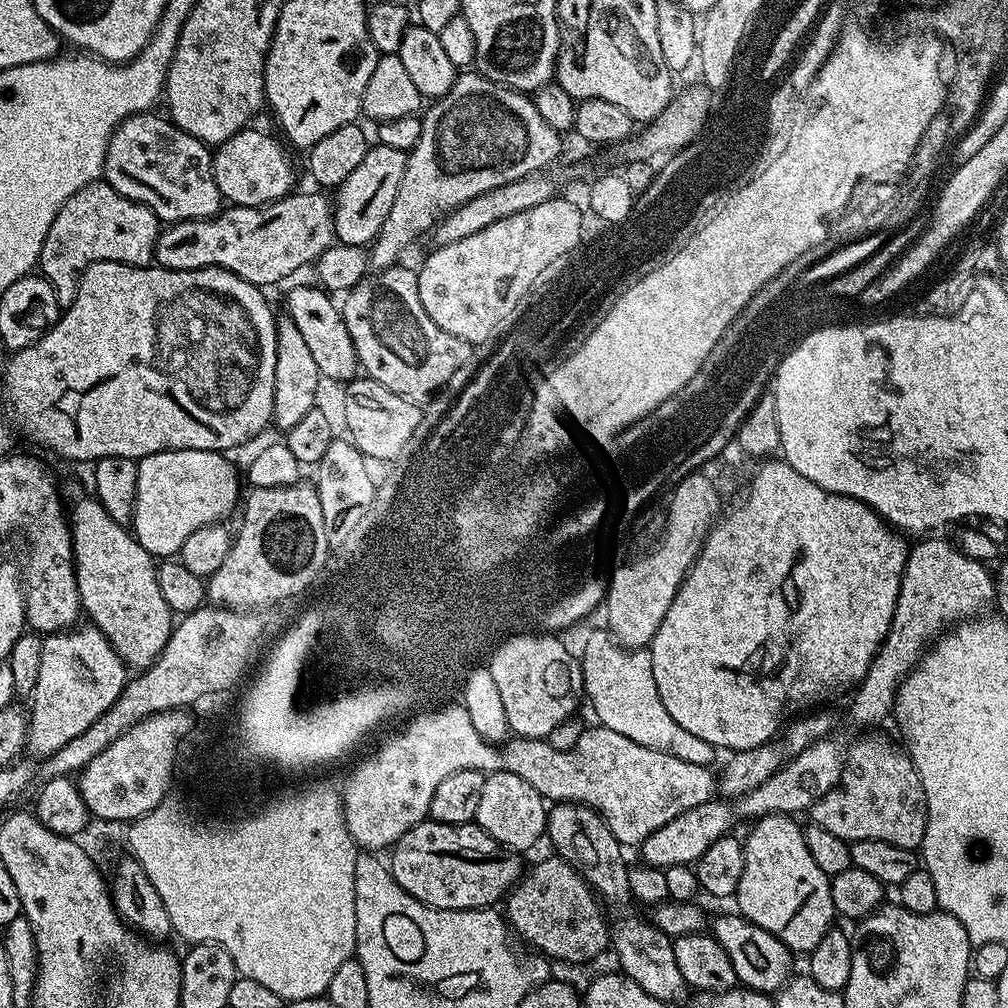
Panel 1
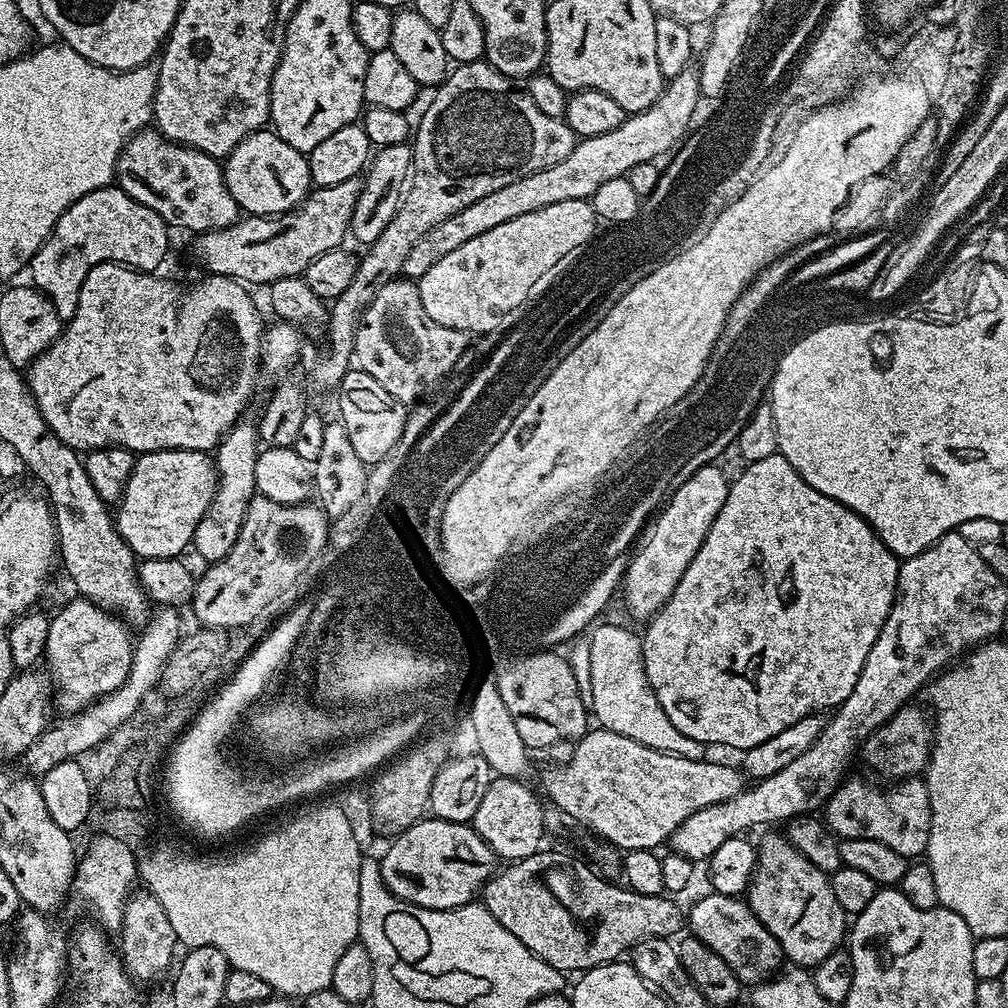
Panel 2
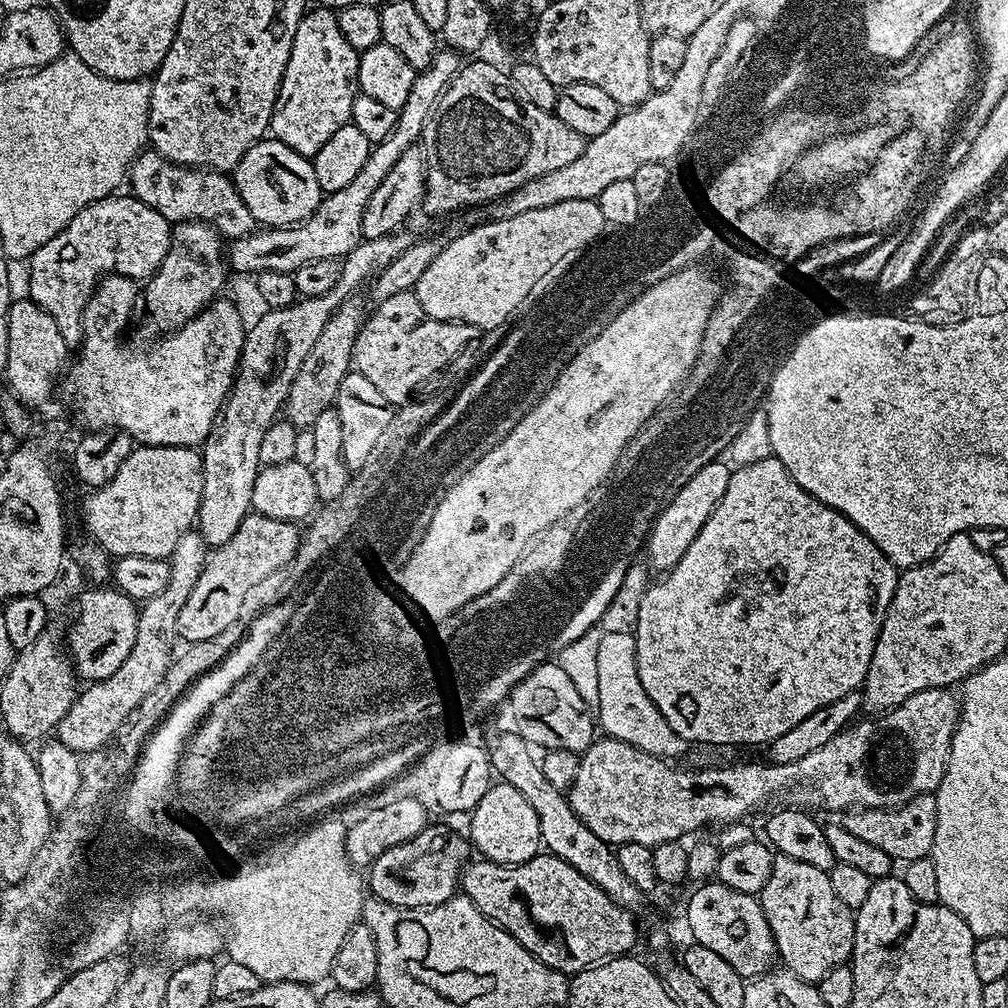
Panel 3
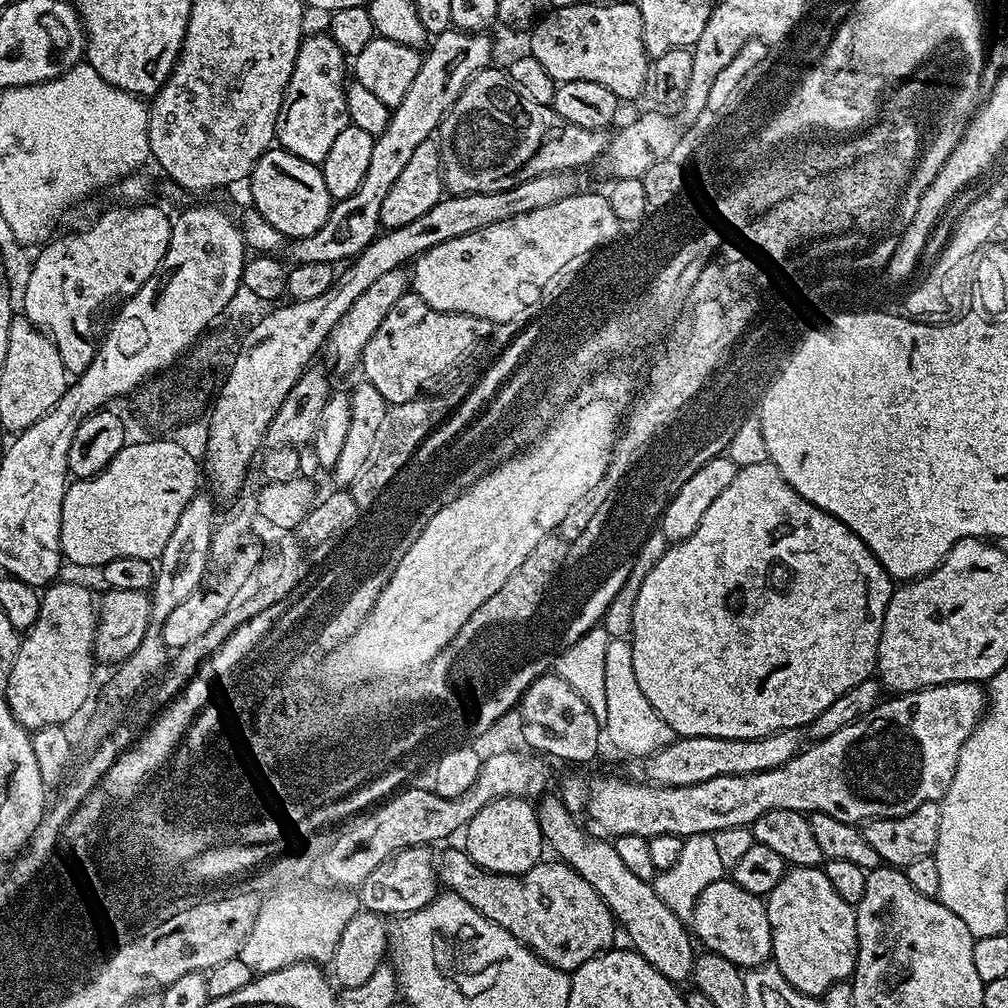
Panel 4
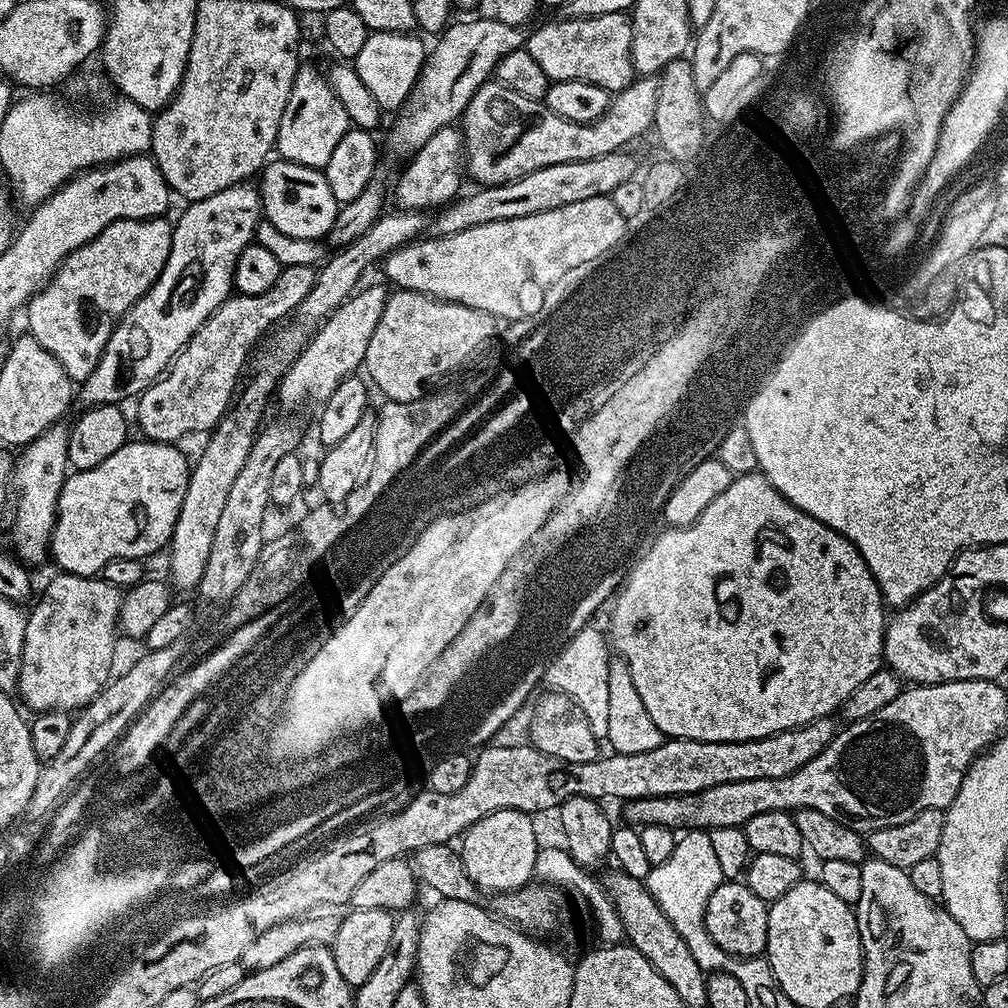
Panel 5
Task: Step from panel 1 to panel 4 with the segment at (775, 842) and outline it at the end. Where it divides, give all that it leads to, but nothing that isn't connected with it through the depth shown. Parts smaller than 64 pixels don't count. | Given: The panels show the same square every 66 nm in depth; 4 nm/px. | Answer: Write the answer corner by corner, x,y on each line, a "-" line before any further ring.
792,866
766,897
768,921
772,927
774,967
804,996
823,997
830,986
848,980
856,970
858,934
856,909
842,902
823,867

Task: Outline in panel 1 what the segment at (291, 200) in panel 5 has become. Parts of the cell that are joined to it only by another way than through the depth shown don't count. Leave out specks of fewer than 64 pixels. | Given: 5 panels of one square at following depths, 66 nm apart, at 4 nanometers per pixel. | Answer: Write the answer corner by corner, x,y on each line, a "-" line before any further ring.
256,126
243,128
219,145
212,152
212,169
220,195
229,205
261,208
264,204
281,200
293,191
292,164
283,146
274,137
259,132

